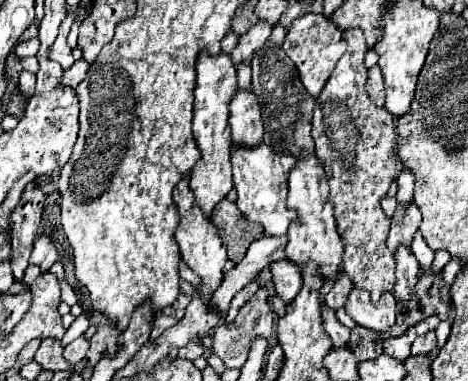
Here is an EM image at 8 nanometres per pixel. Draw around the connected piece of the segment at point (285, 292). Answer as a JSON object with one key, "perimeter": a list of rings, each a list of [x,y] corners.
{"perimeter":[[[288,260],[272,264],[270,270],[272,270],[272,278],[274,278],[272,282],[274,282],[276,296],[282,298],[286,304],[290,304],[296,298],[296,294],[300,292],[300,286],[302,286],[300,270],[296,270],[296,266]]]}

